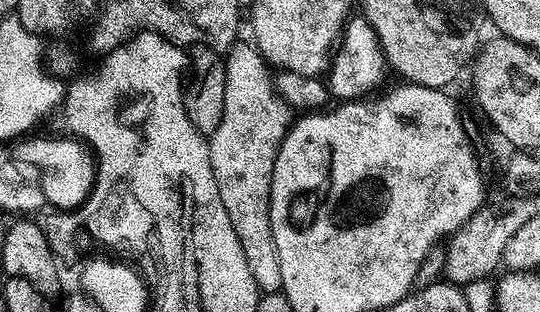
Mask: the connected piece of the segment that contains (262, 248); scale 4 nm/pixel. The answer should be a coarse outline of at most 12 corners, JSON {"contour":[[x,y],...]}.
{"contour":[[252,41],[224,55],[207,138],[231,228],[261,294],[283,275],[269,219],[291,125]]}

